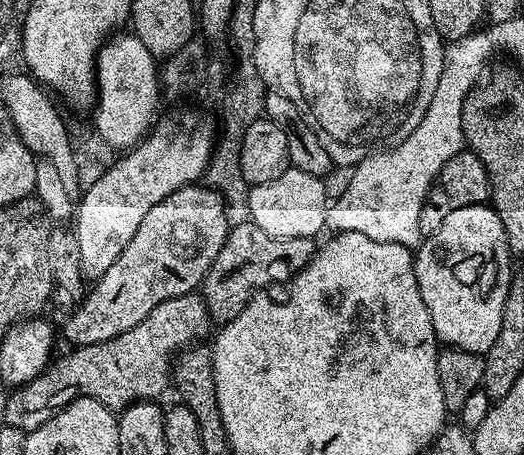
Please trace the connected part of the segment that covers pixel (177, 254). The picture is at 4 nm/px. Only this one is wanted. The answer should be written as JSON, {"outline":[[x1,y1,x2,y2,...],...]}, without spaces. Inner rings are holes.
{"outline":[[207,185,184,186,166,196,166,200,154,204,154,208,146,212,142,224,138,224,138,232,130,236,130,244,122,248,122,256,118,256,118,260,114,260,114,264,110,264,110,268,106,268,106,272,91,283,90,289,82,298,84,306,78,307,65,320,64,334,72,341,71,345,89,346,114,340,114,336,122,336,122,332,130,332,134,324,146,320,146,316,150,316,150,312,154,312,154,308,158,308,162,300,193,293,208,275,208,269,214,264,218,252,222,252,229,229,230,211,223,194]]}

